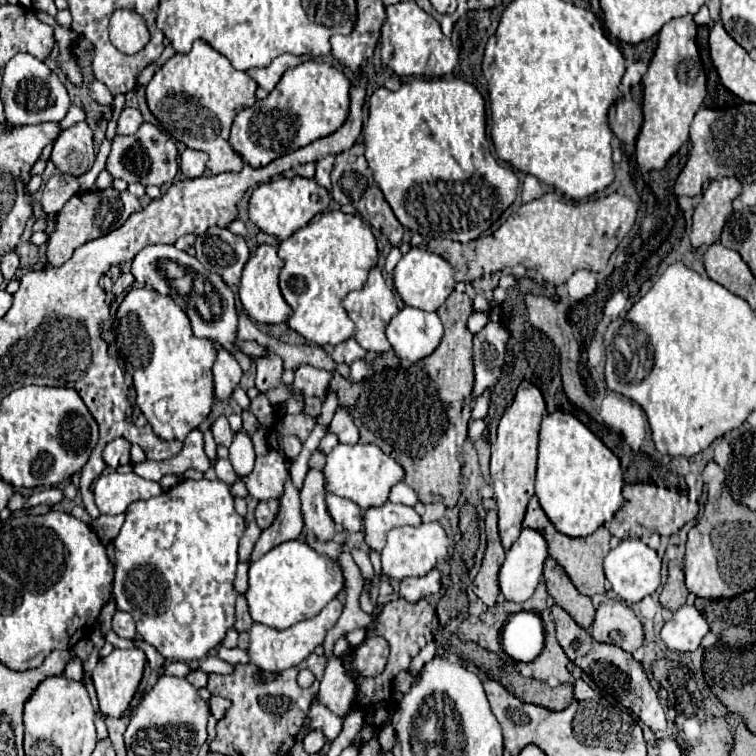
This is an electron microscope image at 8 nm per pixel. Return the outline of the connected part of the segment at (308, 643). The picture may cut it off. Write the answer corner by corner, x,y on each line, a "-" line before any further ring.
334,598
318,616
314,616
310,620
302,620
286,630
274,630
274,628
268,628
268,626
256,622
250,628
250,646
248,646
250,664
258,666
260,670
272,670
272,672
282,672
286,668
300,664
304,658
308,658
314,652
314,648
318,644
324,642
326,632
338,622
340,614
342,614
342,604
340,604
340,600

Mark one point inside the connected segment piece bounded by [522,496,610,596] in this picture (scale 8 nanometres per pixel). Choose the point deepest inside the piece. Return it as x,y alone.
582,558

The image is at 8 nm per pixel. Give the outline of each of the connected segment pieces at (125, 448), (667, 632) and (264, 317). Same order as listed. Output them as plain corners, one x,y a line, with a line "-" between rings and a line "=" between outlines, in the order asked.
116,438
108,442
104,448
104,462
108,464
110,470
130,464
130,442
126,442
124,438
=
684,604
678,608
662,628
662,640
670,650
678,652
692,652
700,646
700,640
710,632
708,622
700,614
696,606
=
258,246
256,252
250,256
248,264
244,266
238,294
240,294
246,314
258,324
282,324
292,314
292,310
286,304
286,300
282,298
280,286
278,286
278,274
280,274
282,266
284,266
284,262
282,262
282,258
278,258
274,246

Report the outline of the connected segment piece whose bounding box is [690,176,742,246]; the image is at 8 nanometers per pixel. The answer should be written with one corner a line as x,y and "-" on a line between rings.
720,178
710,182
700,204
694,210
692,224
692,246
708,246
720,240
720,232
726,224
726,218
732,212
732,200
740,196
742,186
736,178

